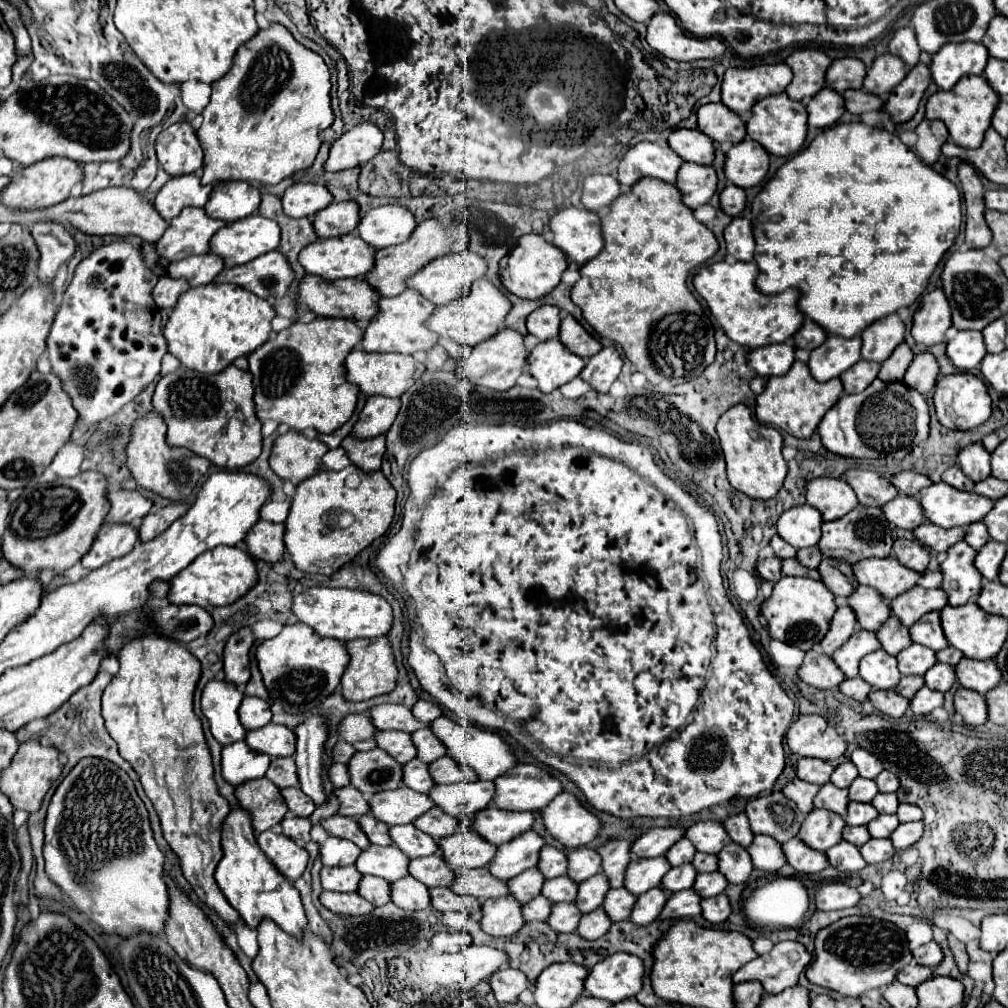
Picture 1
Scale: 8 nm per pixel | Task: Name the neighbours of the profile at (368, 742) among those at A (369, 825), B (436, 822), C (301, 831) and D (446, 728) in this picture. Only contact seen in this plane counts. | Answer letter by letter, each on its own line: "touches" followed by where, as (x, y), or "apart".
A: apart
B: apart
C: apart
D: apart

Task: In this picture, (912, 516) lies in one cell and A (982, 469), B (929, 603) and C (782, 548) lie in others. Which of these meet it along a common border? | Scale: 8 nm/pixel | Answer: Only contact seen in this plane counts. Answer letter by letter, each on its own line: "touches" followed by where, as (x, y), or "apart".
A: apart
B: apart
C: apart

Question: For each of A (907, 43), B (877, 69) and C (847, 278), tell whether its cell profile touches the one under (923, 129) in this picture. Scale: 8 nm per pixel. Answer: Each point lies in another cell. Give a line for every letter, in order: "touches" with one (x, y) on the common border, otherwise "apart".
A: apart
B: apart
C: touches (919, 157)

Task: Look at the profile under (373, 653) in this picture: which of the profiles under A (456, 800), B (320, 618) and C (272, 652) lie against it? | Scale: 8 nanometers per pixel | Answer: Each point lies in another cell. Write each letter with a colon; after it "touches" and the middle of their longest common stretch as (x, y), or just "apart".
A: apart
B: touches (365, 637)
C: touches (346, 663)

